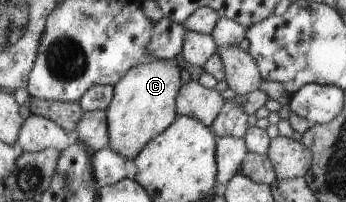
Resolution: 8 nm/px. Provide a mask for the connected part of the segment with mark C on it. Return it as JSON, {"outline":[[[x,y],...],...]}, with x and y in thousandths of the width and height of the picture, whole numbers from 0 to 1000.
{"outline":[[[457,292],[390,327],[327,426],[327,480],[303,535],[324,743],[367,792],[387,792],[419,723],[486,639],[509,594],[512,465],[529,411],[520,327],[503,297]]]}

